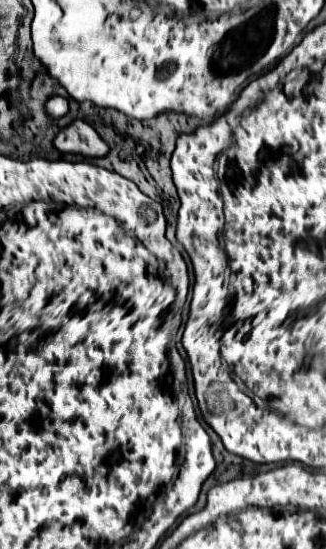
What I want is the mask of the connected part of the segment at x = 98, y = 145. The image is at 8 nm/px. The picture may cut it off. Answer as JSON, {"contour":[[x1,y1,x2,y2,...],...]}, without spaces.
{"contour":[[78,119,70,127,62,129,56,135,54,145,62,153,80,153,84,157,106,157,110,151,108,143,104,143,104,139,98,137,96,129,82,119]]}

